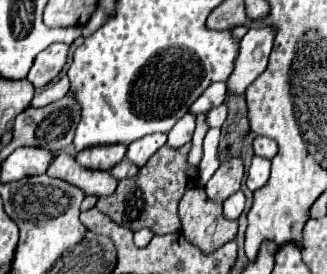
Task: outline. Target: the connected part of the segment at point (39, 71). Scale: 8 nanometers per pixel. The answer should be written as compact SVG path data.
M57 42L57 44L51 44L51 46L47 46L47 50L37 54L37 58L29 70L29 76L27 76L35 88L49 84L61 72L61 68L67 60L67 50L69 50L67 44Z

